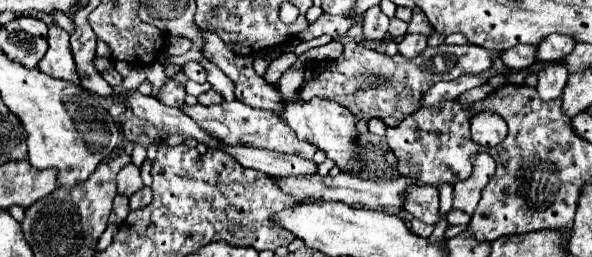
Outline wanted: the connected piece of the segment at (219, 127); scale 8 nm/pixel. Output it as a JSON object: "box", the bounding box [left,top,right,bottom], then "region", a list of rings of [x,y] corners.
{"box":[181,101,315,159],"region":[[[231,101],[231,103],[221,103],[221,105],[181,105],[181,111],[185,111],[193,121],[197,121],[207,133],[215,135],[217,139],[221,139],[227,145],[251,145],[251,147],[263,147],[269,151],[277,151],[277,153],[289,153],[289,155],[299,155],[303,159],[311,159],[315,155],[315,147],[309,141],[301,141],[297,139],[297,135],[287,127],[287,123],[283,123],[283,119],[279,119],[279,115],[275,115],[273,111],[263,111],[263,109],[255,109],[255,107],[247,107],[245,103],[239,101]]]}

